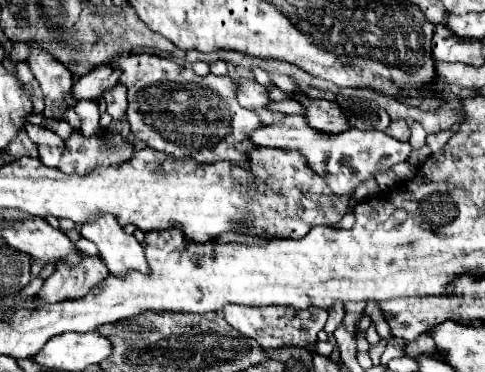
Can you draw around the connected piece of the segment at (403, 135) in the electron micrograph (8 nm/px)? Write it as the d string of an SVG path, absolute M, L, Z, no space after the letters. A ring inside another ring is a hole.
M391 121L391 125L385 129L385 133L399 141L409 141L409 125L405 121Z

